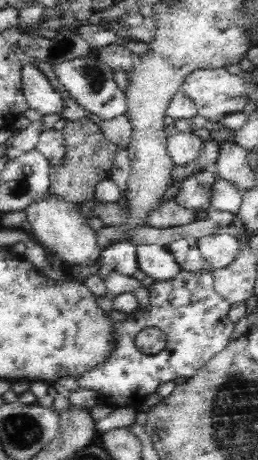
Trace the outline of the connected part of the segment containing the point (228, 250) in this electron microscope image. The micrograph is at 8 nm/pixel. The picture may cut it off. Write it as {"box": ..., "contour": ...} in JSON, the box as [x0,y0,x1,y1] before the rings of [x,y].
{"box":[197,234,241,268],"contour":[[[211,234],[197,240],[199,251],[210,268],[227,268],[240,254],[241,242],[231,234]]]}

